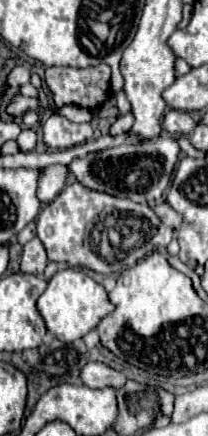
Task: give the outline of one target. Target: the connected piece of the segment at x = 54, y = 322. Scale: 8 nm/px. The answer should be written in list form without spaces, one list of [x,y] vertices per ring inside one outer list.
[[[63,269],[57,271],[45,289],[45,293],[37,301],[37,309],[41,317],[45,319],[45,325],[49,333],[53,333],[59,341],[77,341],[83,335],[87,335],[91,329],[97,327],[97,323],[115,311],[111,305],[107,291],[93,281],[85,271],[75,269]]]

